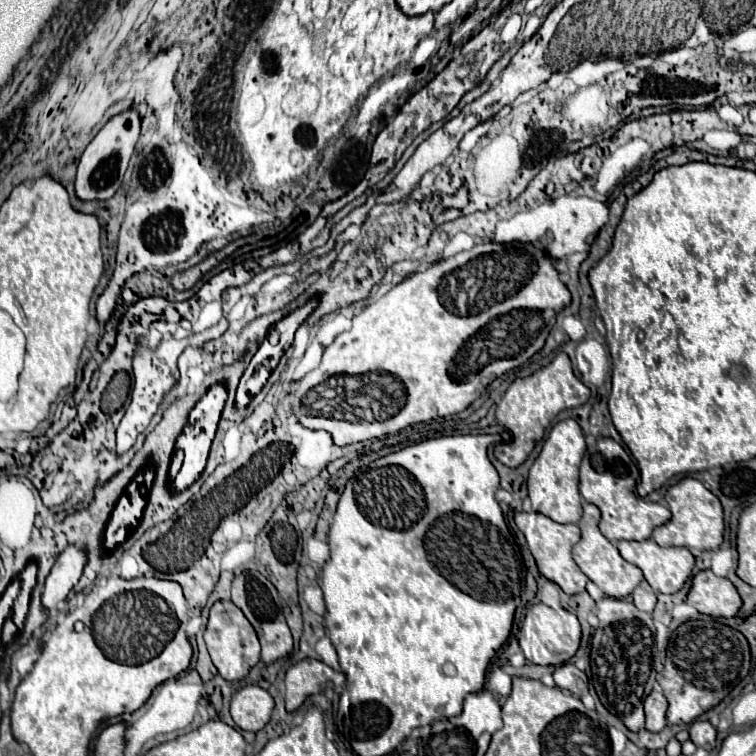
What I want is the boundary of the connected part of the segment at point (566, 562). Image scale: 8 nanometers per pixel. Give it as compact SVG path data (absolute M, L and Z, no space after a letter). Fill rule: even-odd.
M523 511L515 513L515 523L521 529L521 533L525 535L529 551L535 557L539 571L549 581L557 583L567 595L575 595L575 593L585 591L587 577L581 573L581 569L577 567L577 563L571 557L571 547L579 541L579 527L577 525L571 525L571 523L561 525L561 523L555 523L549 517L541 515L541 513L533 513L533 511L531 513L523 513Z

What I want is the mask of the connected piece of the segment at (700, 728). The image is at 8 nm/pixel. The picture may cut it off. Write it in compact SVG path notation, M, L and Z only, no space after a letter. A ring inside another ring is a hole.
M695 721L689 729L691 733L691 741L697 747L703 747L707 751L711 751L715 747L715 739L717 739L717 731L709 721Z

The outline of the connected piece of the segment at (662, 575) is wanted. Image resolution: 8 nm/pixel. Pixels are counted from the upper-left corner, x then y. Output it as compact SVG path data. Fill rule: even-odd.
M645 539L645 541L619 541L617 549L621 553L621 557L633 565L637 565L647 583L659 591L659 593L677 593L683 589L683 585L687 583L687 579L693 573L695 567L695 557L691 555L689 549L685 547L659 547L653 539Z

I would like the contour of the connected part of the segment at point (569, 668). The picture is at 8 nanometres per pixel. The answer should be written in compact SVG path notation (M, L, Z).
M563 663L553 671L553 679L555 685L559 689L567 689L573 695L583 695L587 693L589 685L587 685L587 675L583 671L579 671L573 663Z

